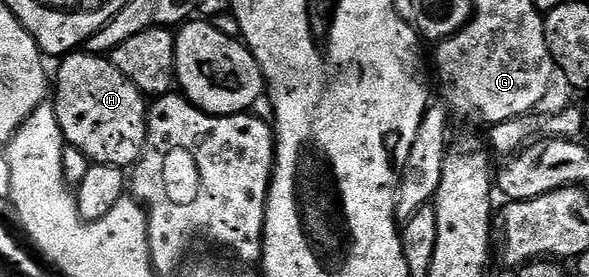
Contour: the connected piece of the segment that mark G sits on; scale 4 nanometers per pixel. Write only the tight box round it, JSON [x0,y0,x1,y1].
[434,35,556,126]

